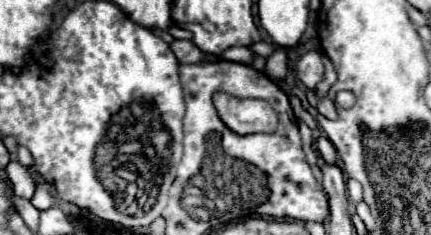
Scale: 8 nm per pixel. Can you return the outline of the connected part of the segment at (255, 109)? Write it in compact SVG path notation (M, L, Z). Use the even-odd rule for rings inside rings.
M214 94L214 106L222 122L234 134L272 134L278 126L278 116L266 100L258 98L234 98L230 94Z

